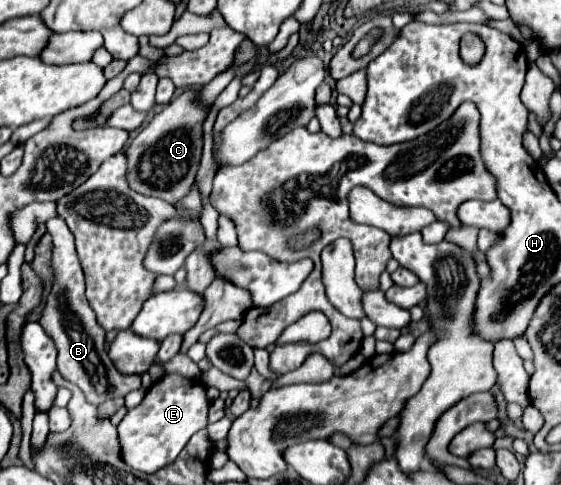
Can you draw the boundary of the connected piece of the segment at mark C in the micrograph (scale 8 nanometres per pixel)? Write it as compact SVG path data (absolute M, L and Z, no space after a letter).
M197 89L183 91L167 107L163 107L161 113L155 115L127 147L125 151L127 183L133 191L175 203L191 187L199 169L201 147L203 147L201 123L209 111L209 109L199 109L195 97L197 97Z

